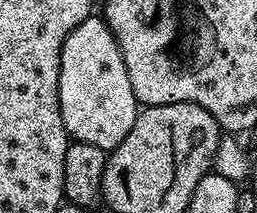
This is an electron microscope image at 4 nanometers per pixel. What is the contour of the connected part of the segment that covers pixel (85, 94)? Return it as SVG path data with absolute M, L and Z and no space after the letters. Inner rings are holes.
M90 17L71 29L71 33L61 49L59 61L59 109L63 113L63 125L67 129L70 140L95 145L105 152L114 151L131 133L131 125L135 125L135 117L139 110L139 104L135 93L131 89L131 77L127 77L127 65L117 47L117 39L109 31L104 18Z

